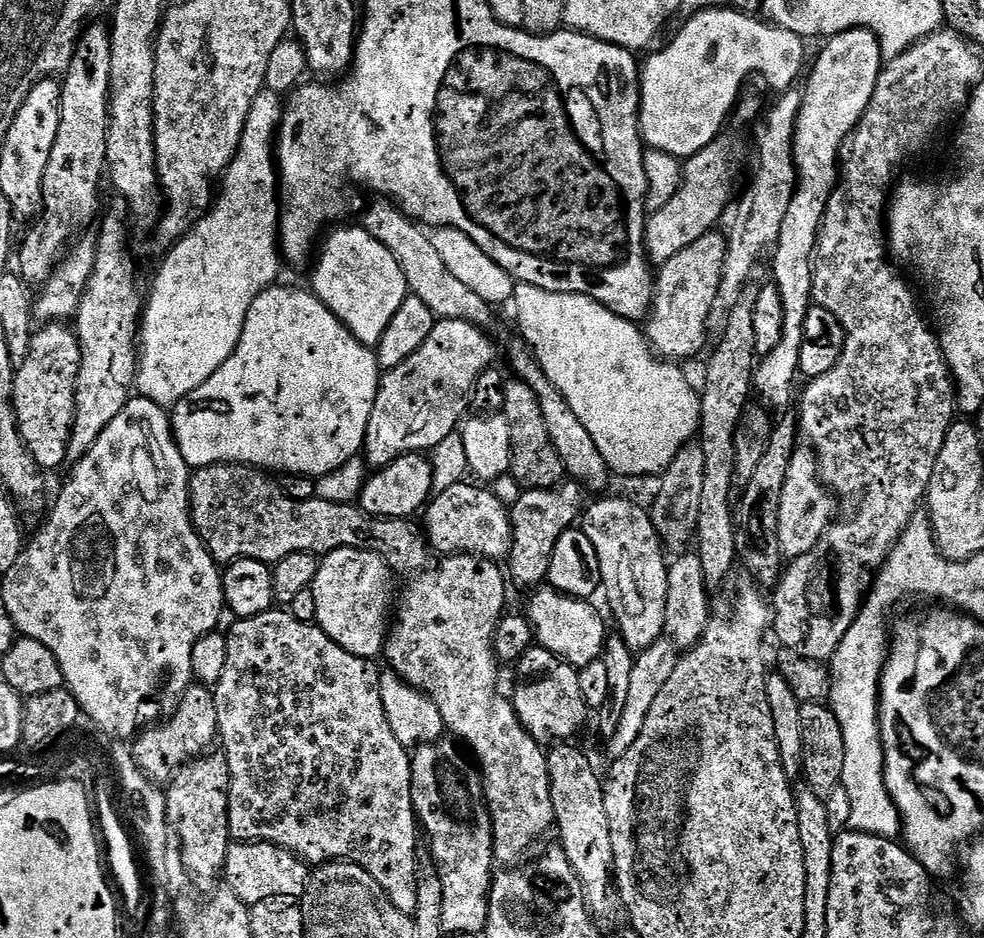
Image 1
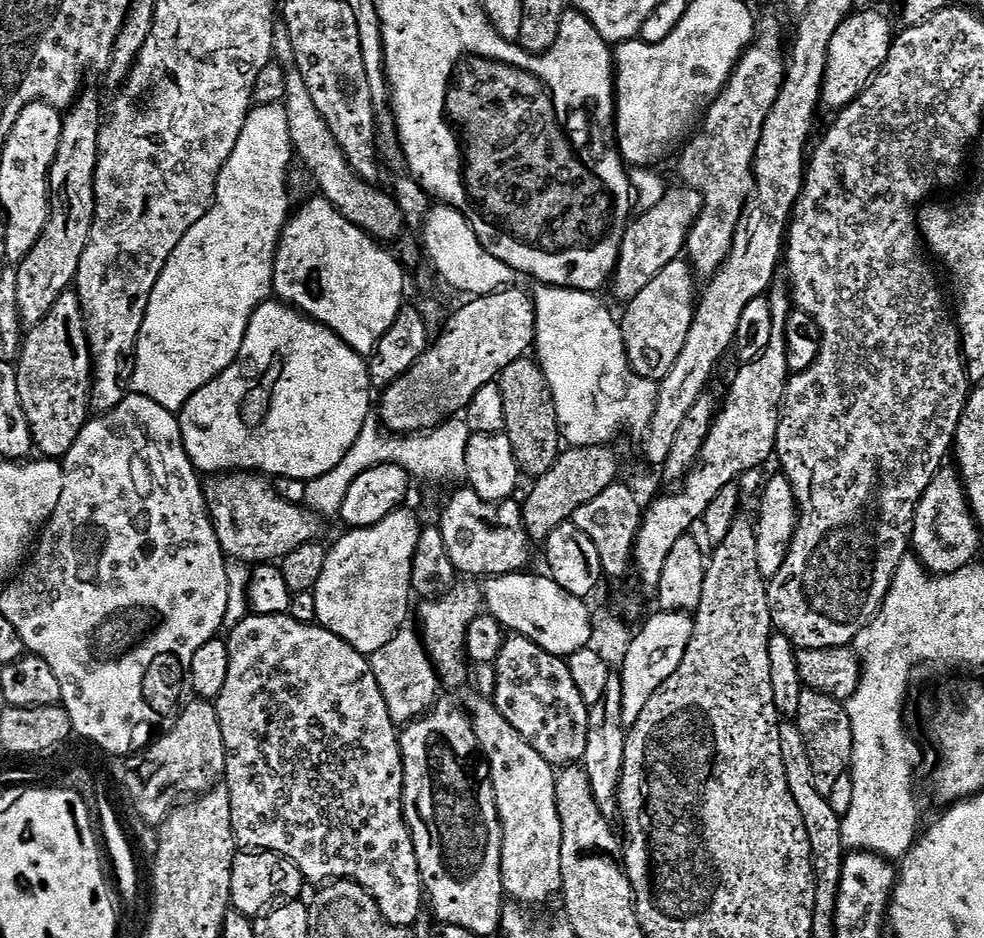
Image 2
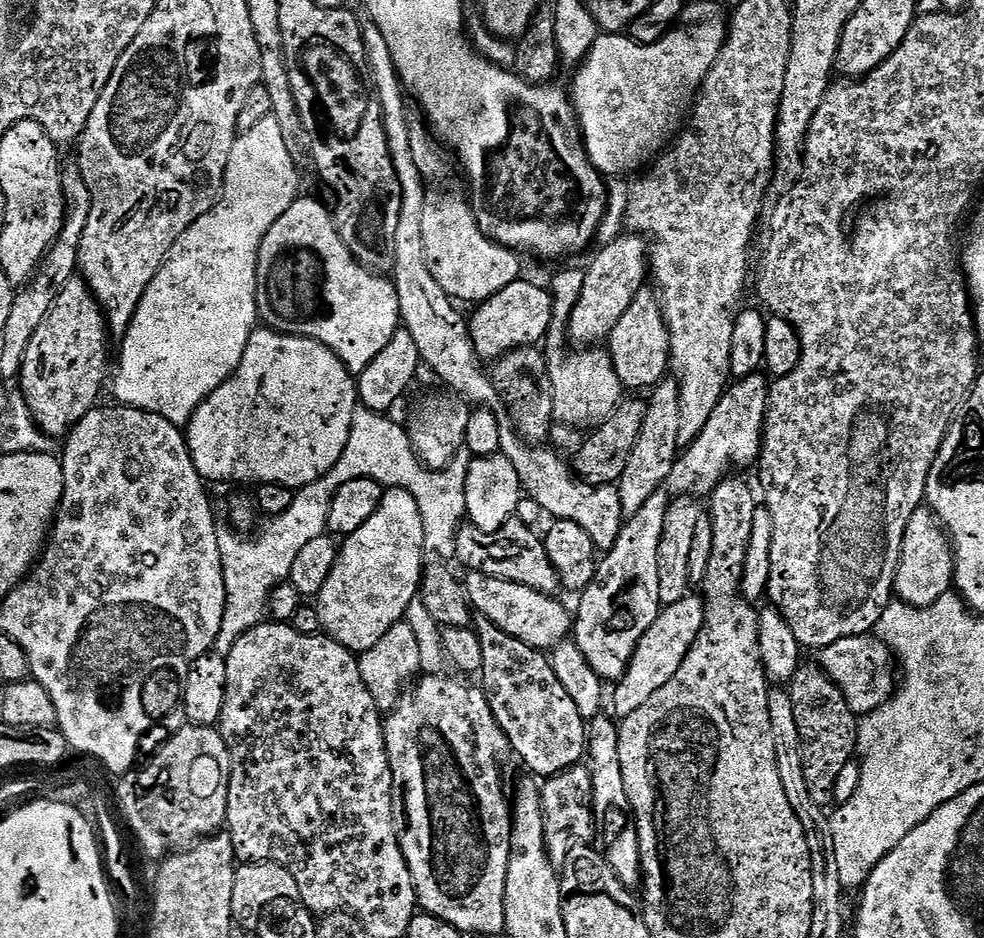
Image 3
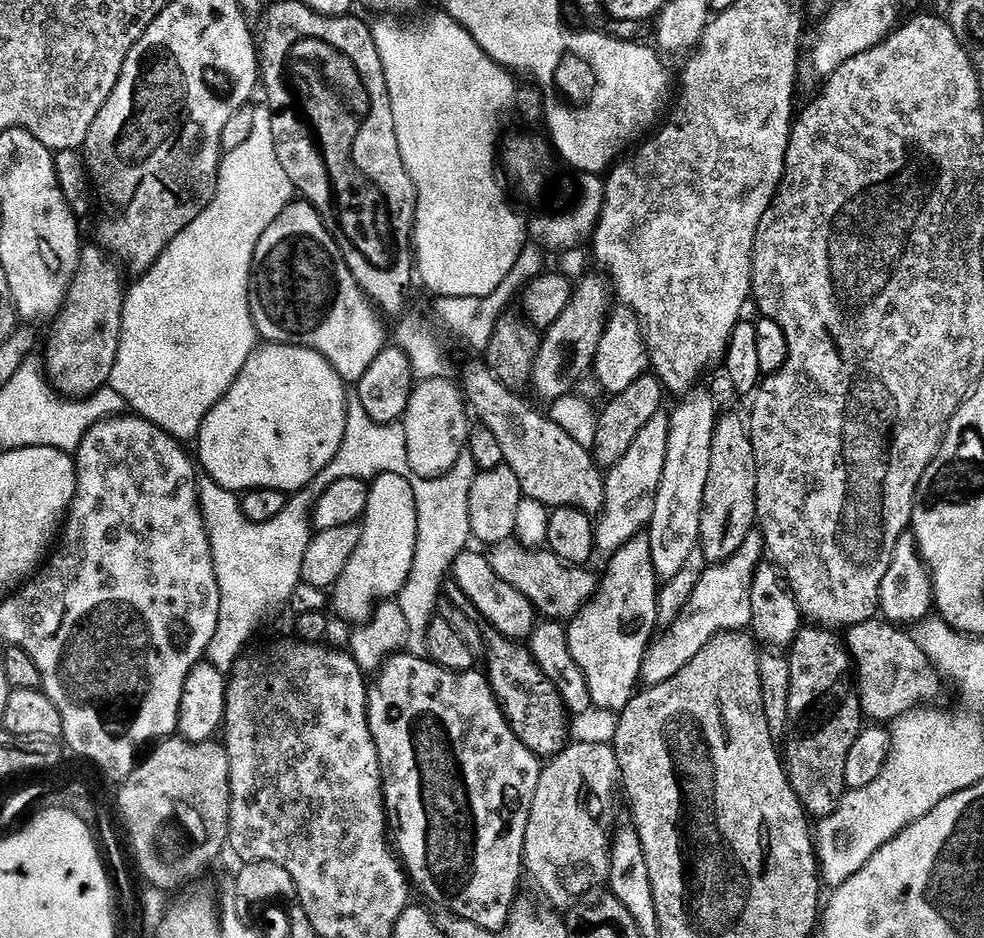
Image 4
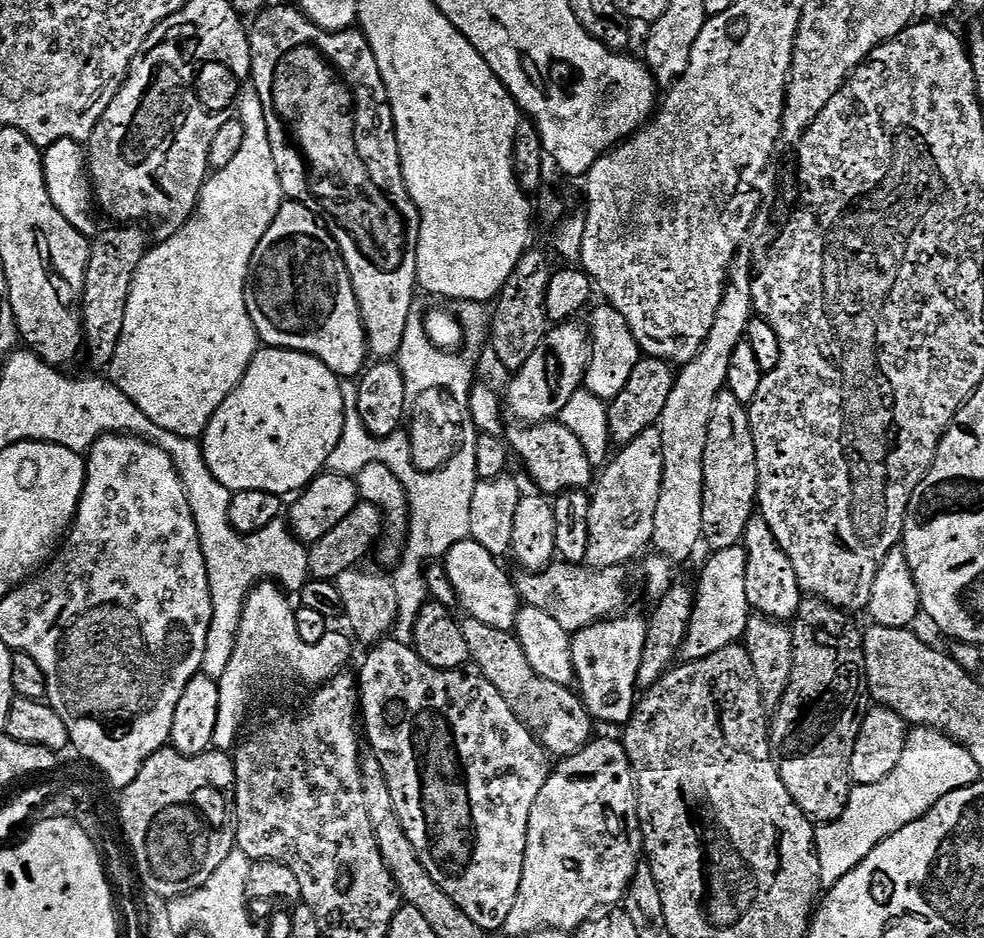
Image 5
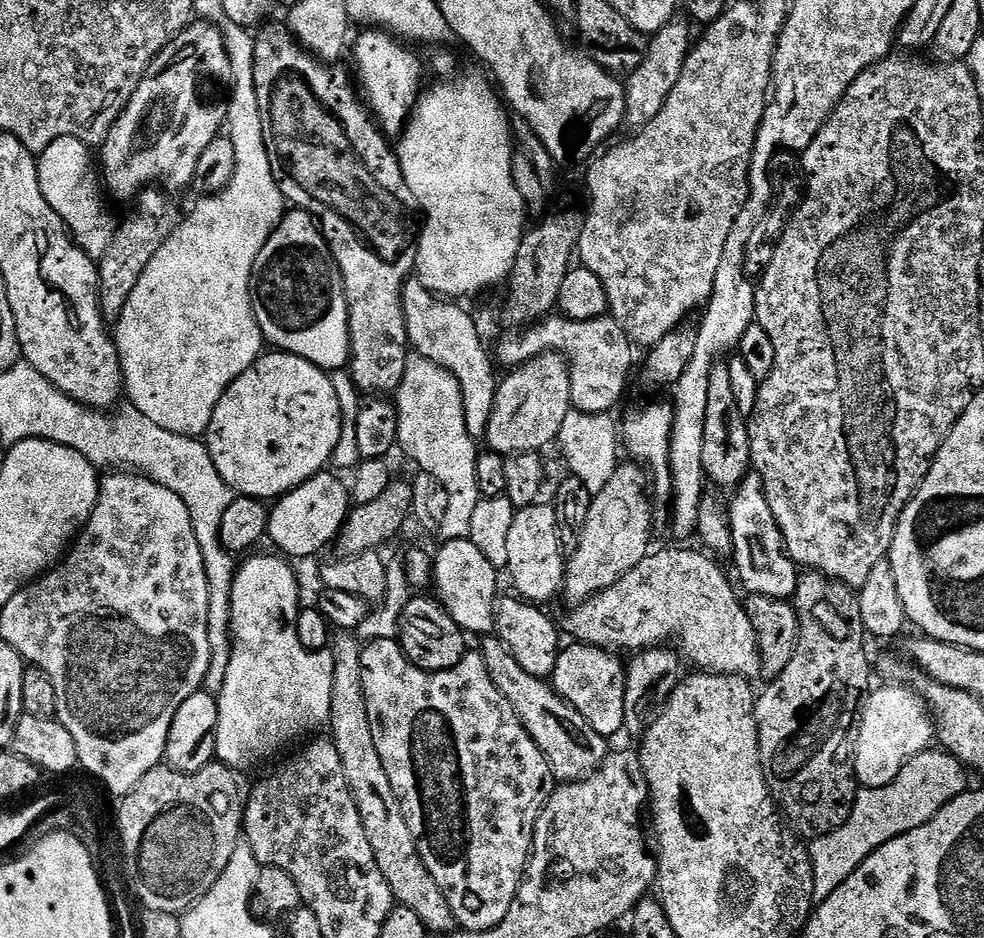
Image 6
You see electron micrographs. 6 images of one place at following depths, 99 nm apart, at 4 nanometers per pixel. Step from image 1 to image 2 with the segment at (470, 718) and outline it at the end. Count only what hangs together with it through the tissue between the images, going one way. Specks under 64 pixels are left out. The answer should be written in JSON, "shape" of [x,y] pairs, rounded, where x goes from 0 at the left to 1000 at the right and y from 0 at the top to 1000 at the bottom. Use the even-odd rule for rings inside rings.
{"shape":[[[464,622],[463,626],[445,640],[431,640],[427,648],[427,667],[425,674],[430,681],[431,692],[436,703],[449,717],[452,730],[463,733],[472,725],[474,696],[472,686],[482,662],[490,656],[493,647],[492,633],[487,626],[480,623]],[[480,740],[474,749],[474,758],[480,764],[484,779],[484,791],[495,817],[502,842],[502,855],[510,881],[510,940],[512,954],[517,961],[529,966],[553,964],[570,954],[571,940],[571,876],[565,854],[566,820],[561,817],[542,795],[536,793],[526,779],[510,763],[497,743]]]}

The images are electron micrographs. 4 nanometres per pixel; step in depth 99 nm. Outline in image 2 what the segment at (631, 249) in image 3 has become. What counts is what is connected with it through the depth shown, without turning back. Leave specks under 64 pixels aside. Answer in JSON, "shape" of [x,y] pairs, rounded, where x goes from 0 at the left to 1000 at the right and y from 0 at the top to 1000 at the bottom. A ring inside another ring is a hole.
{"shape":[[[666,222],[660,226],[649,227],[634,245],[634,257],[630,263],[630,279],[626,283],[624,297],[620,308],[631,322],[642,320],[681,279],[692,276],[699,259],[699,247],[703,244],[704,227],[699,226],[675,226]],[[647,233],[647,235],[646,235]]]}

